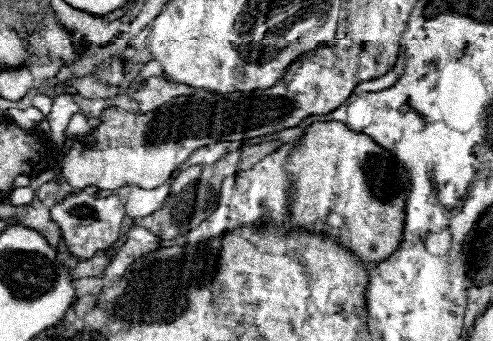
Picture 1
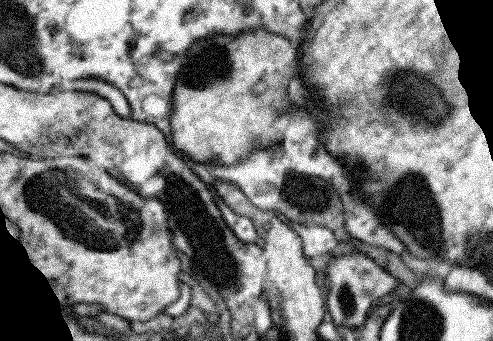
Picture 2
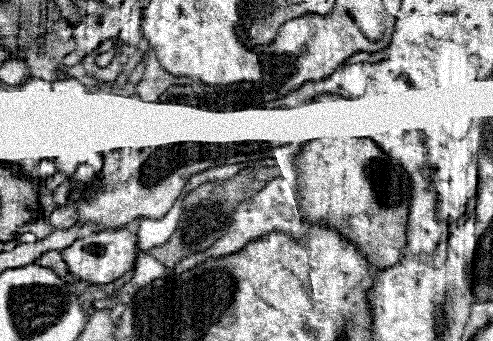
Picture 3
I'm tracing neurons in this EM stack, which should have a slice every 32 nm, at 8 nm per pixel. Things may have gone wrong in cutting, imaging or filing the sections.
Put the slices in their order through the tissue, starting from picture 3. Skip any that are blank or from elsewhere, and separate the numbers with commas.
3, 1, 2

